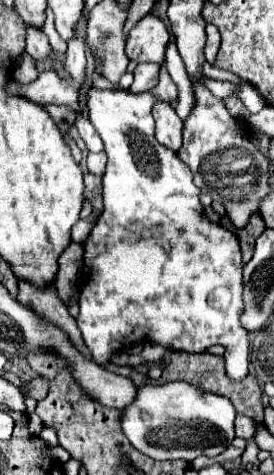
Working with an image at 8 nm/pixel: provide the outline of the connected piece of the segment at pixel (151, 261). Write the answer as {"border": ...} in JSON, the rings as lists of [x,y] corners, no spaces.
{"border":[[[163,60],[161,64],[161,80],[159,84],[149,90],[149,92],[141,92],[141,94],[133,94],[133,92],[127,92],[127,90],[97,90],[97,88],[89,88],[87,90],[87,96],[85,96],[85,102],[89,106],[89,118],[91,118],[91,124],[95,126],[95,130],[99,132],[103,144],[105,144],[105,152],[107,152],[107,170],[103,174],[103,202],[105,202],[105,210],[103,214],[99,216],[97,224],[93,226],[87,242],[85,242],[85,258],[83,258],[83,264],[85,264],[85,276],[83,276],[83,284],[81,284],[81,300],[79,300],[79,316],[77,316],[77,326],[83,334],[83,340],[87,344],[87,348],[91,350],[93,354],[93,360],[97,364],[105,364],[109,362],[109,358],[119,350],[119,346],[127,348],[135,342],[153,342],[153,344],[159,344],[163,348],[169,348],[169,350],[175,350],[175,352],[189,352],[189,354],[201,354],[201,352],[207,352],[207,348],[211,346],[225,346],[225,354],[223,355],[225,360],[225,368],[227,376],[232,380],[241,380],[248,375],[249,364],[249,334],[245,332],[245,328],[241,328],[241,308],[243,308],[243,262],[241,262],[241,248],[237,244],[237,236],[221,226],[221,224],[215,224],[207,218],[205,210],[203,210],[203,204],[199,200],[199,188],[193,184],[193,172],[181,164],[179,156],[161,146],[157,140],[155,140],[155,120],[151,116],[151,110],[153,110],[153,104],[157,100],[167,100],[167,102],[173,102],[177,100],[177,86],[175,82],[171,80],[169,72],[167,72],[167,64]]]}

